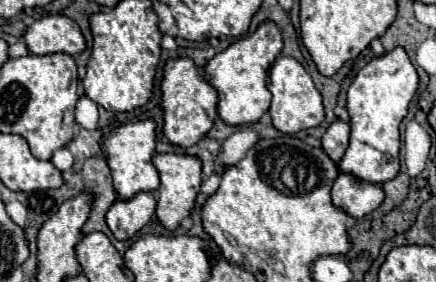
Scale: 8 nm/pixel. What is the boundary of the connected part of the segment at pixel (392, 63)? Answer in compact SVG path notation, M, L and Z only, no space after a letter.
M396 47L382 57L374 57L366 67L358 71L348 89L346 109L350 113L350 143L338 163L340 173L350 173L374 185L384 185L398 175L400 123L408 113L408 105L416 87L418 73L402 47Z

